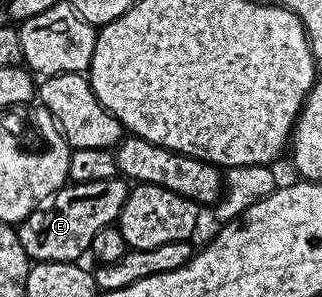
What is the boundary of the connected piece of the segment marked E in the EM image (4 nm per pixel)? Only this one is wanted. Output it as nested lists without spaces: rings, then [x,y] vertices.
[[[118,176],[107,180],[91,180],[91,184],[74,182],[56,190],[52,198],[45,199],[19,224],[23,248],[27,248],[29,259],[33,262],[77,262],[81,257],[86,257],[95,232],[99,232],[99,228],[104,226],[114,225],[120,219],[121,209],[130,189],[130,183],[124,177]]]

